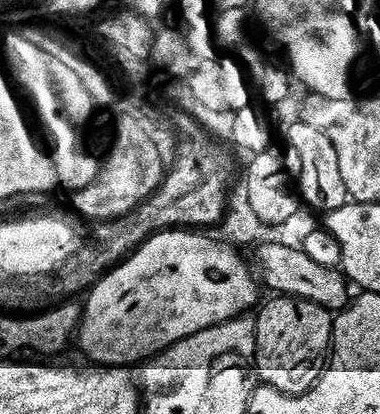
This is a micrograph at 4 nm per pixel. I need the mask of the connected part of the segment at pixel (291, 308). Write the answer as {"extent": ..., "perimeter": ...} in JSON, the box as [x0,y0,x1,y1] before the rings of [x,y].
{"extent":[255,295,331,395],"perimeter":[[[292,295],[269,298],[273,299],[267,300],[255,314],[256,378],[258,375],[264,386],[273,387],[282,395],[304,395],[316,383],[331,347],[330,312],[318,303],[294,299]]]}

